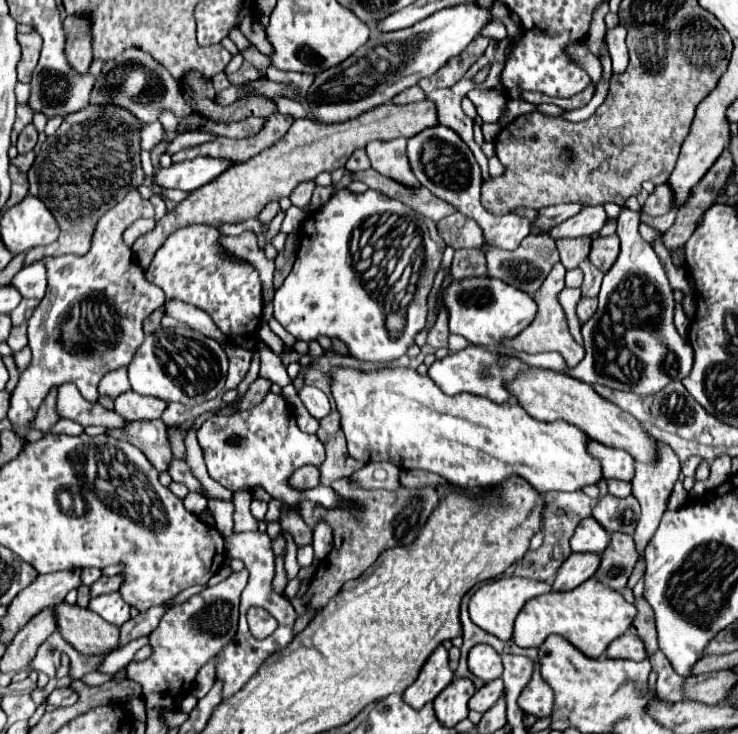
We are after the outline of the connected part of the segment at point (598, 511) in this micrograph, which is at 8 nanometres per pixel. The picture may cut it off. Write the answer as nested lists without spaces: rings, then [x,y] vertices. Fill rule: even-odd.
[[[608,493],[598,501],[592,511],[592,517],[610,533],[622,531],[634,535],[636,523],[640,519],[640,503],[634,495],[616,497]]]

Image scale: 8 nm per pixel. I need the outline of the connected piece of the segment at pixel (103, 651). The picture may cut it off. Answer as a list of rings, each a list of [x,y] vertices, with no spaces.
[[[66,601],[52,607],[60,635],[84,655],[108,655],[116,649],[118,629],[100,615]]]

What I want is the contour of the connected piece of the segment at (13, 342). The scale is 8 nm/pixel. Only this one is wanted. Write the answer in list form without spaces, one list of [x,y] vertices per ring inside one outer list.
[[[22,323],[20,327],[12,327],[12,333],[10,333],[10,337],[8,337],[6,343],[10,343],[12,353],[18,353],[22,347],[26,347],[28,345],[28,339],[26,339],[26,323]]]

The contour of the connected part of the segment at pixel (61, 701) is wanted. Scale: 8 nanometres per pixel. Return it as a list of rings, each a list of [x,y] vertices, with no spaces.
[[[64,687],[64,689],[54,689],[48,697],[48,705],[54,705],[54,707],[68,707],[72,703],[76,703],[78,695],[76,691],[72,691],[70,687]]]

